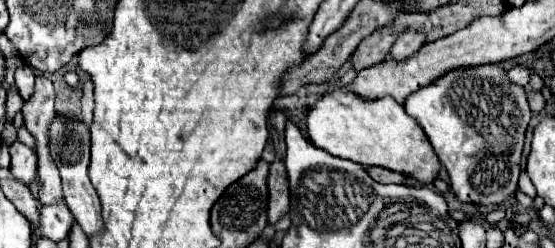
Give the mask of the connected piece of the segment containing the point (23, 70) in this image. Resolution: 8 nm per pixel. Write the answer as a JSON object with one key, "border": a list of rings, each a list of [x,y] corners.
{"border":[[[26,63],[16,67],[16,87],[18,87],[18,93],[22,95],[24,101],[28,101],[34,93],[34,79],[36,79],[36,73]]]}

